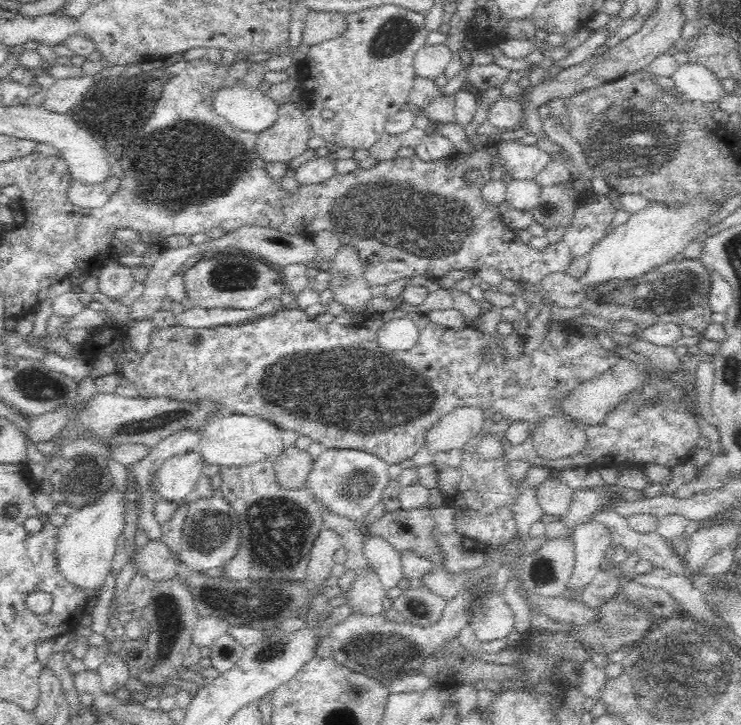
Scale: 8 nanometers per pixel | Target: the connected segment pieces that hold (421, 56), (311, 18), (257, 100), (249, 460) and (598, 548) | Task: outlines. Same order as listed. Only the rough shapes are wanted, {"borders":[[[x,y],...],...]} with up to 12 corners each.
{"borders":[[[447,44],[425,45],[413,58],[417,77],[435,79],[452,60]],[[310,11],[301,43],[310,49],[340,36],[344,14]],[[244,81],[222,83],[209,104],[235,130],[272,126],[278,103]],[[216,415],[200,434],[206,464],[250,466],[282,454],[281,429]],[[595,522],[572,536],[573,571],[560,597],[578,601],[614,540]]]}

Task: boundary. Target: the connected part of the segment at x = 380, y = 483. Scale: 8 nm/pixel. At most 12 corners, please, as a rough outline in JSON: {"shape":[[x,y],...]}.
{"shape":[[351,447],[325,449],[307,488],[337,515],[362,520],[389,465]]}

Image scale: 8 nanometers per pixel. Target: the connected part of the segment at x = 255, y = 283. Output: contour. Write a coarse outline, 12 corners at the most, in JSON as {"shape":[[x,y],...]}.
{"shape":[[216,251],[181,273],[202,308],[248,310],[285,291],[244,251]]}

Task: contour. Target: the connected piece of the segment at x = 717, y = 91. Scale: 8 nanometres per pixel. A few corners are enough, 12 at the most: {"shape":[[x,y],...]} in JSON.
{"shape":[[698,62],[669,76],[676,93],[717,103],[724,88]]}

